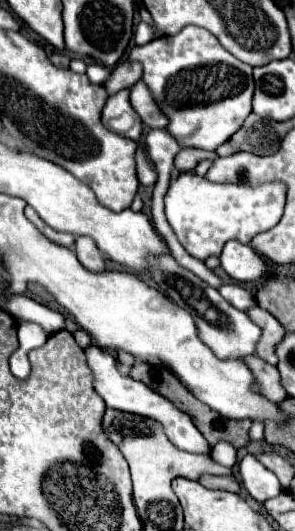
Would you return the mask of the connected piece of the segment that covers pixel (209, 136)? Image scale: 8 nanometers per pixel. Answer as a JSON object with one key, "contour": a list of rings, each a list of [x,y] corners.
{"contour":[[[190,25],[176,35],[134,47],[128,61],[142,65],[142,81],[168,117],[166,131],[176,137],[180,147],[214,151],[242,127],[252,111],[252,67],[230,55],[218,39],[202,27]]]}

